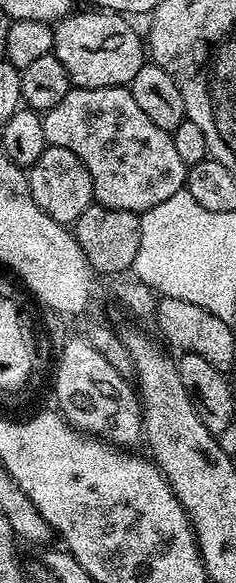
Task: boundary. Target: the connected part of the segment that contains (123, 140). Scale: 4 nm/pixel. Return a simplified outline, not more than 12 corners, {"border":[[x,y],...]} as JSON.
{"border":[[71,86],[42,115],[93,202],[140,217],[185,188],[173,134],[129,86]]}

